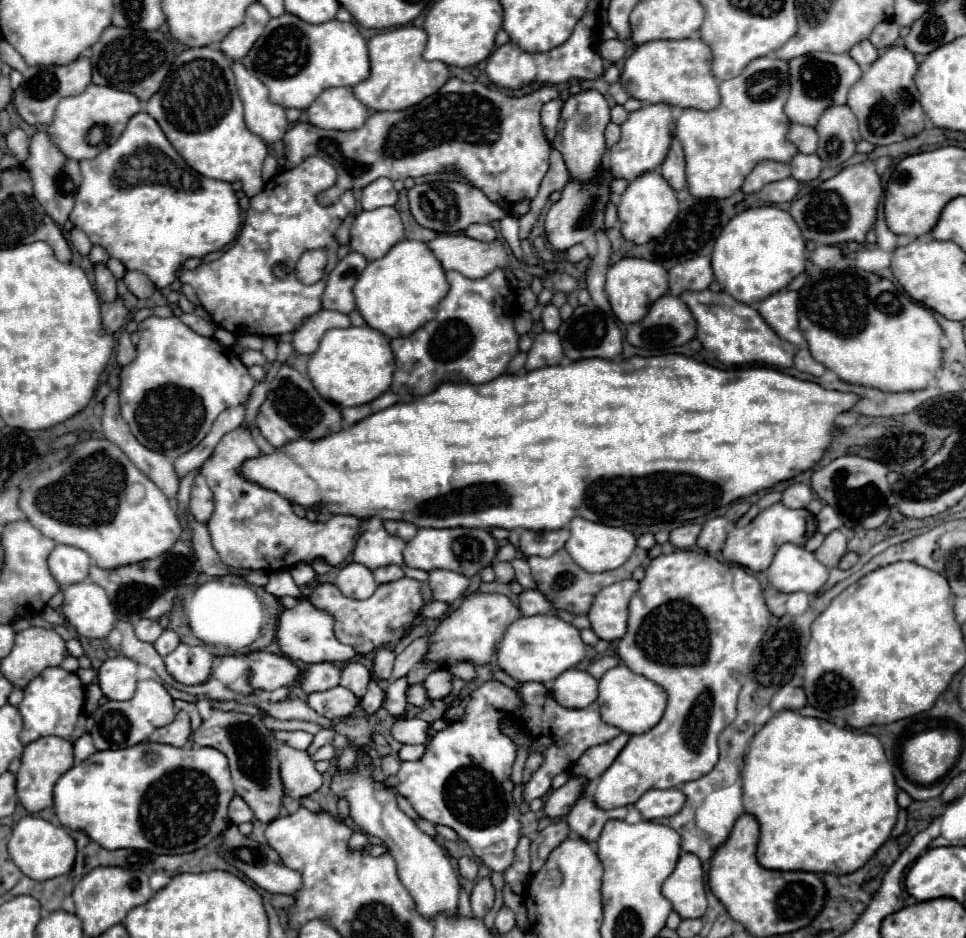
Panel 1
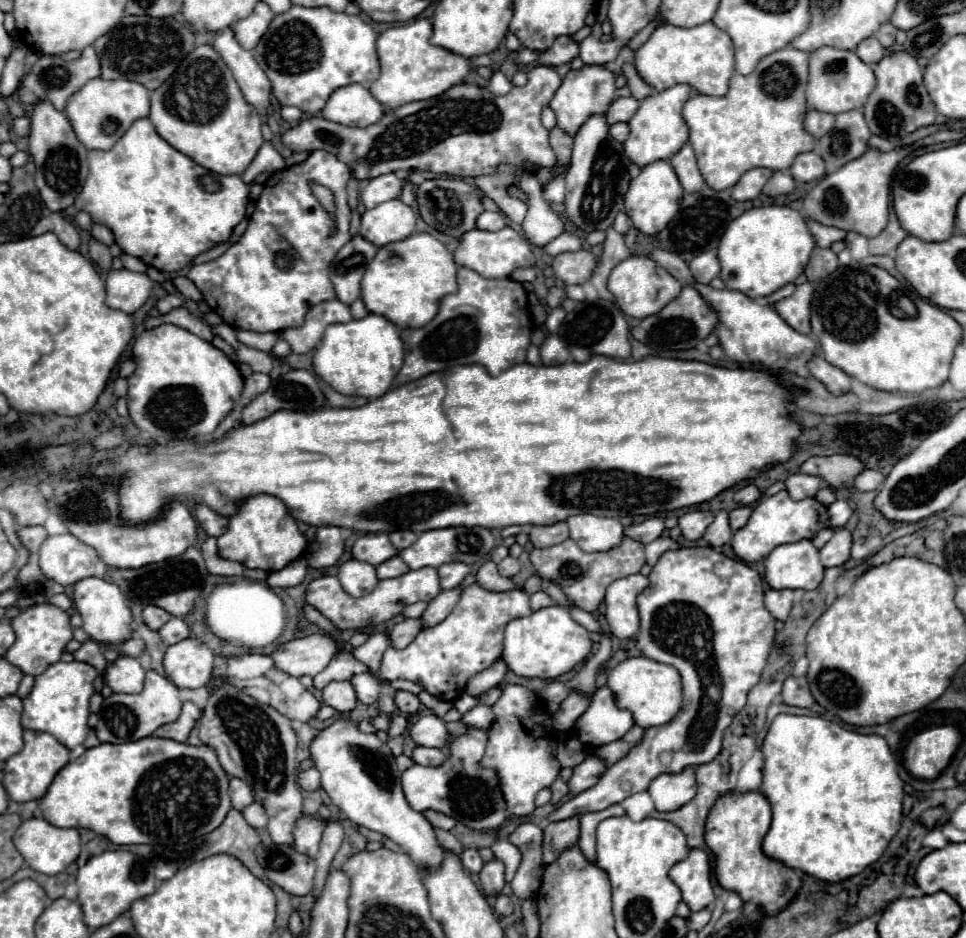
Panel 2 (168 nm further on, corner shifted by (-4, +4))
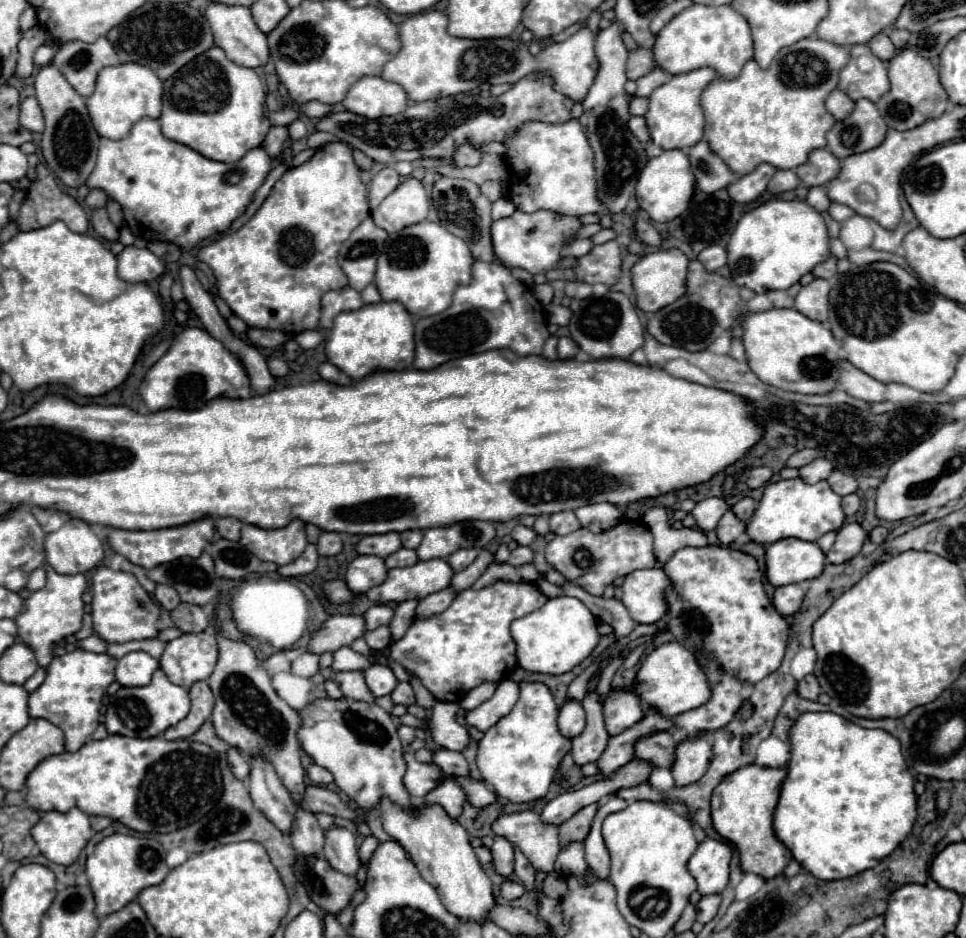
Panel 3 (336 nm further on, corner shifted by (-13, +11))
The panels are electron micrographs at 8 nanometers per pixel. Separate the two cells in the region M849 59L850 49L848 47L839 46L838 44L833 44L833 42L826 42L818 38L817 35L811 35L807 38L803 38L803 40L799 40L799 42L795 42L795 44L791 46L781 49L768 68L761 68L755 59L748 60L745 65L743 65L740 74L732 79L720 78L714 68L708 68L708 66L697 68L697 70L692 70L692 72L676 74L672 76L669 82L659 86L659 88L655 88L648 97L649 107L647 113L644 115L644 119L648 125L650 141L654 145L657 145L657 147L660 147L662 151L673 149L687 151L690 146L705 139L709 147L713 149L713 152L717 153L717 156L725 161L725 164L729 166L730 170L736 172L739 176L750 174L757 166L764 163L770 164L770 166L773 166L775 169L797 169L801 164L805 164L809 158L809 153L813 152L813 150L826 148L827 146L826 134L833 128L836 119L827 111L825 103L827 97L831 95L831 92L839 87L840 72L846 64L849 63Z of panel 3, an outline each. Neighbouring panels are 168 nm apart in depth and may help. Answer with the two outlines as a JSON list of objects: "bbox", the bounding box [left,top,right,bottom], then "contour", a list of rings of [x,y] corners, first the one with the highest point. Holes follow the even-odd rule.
[{"bbox":[700,35,850,176],"contour":[[[811,35],[781,49],[768,68],[761,68],[755,59],[748,60],[737,77],[713,80],[700,97],[705,115],[704,139],[725,161],[732,172],[745,176],[760,164],[770,164],[775,169],[797,169],[809,158],[813,150],[827,146],[826,134],[836,119],[827,111],[825,103],[833,90],[839,87],[841,70],[849,63],[850,49]]]},{"bbox":[644,68,719,150],"contour":[[[697,68],[672,76],[671,80],[655,90],[648,97],[649,107],[644,119],[648,125],[650,141],[664,150],[684,150],[704,139],[705,115],[700,104],[700,97],[705,88],[717,79],[719,74],[714,68]]]}]

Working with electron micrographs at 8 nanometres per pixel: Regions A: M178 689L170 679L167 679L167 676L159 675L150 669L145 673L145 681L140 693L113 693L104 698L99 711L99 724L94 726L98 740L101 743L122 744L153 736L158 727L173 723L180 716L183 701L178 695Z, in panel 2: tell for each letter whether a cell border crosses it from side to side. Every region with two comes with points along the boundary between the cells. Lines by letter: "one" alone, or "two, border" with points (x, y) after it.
A: one

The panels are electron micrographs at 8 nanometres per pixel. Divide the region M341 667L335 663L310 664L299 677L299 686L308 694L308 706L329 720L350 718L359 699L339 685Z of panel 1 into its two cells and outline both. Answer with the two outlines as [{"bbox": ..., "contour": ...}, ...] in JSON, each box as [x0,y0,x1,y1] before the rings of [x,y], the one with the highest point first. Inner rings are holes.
[{"bbox":[299,663,341,694],"contour":[[[335,663],[310,664],[299,677],[299,686],[306,694],[327,691],[339,684],[341,667]]]},{"bbox":[307,684,359,721],"contour":[[[339,684],[327,691],[310,693],[307,699],[308,706],[312,707],[313,711],[335,721],[350,718],[359,704],[359,699],[352,694],[352,691]]]}]

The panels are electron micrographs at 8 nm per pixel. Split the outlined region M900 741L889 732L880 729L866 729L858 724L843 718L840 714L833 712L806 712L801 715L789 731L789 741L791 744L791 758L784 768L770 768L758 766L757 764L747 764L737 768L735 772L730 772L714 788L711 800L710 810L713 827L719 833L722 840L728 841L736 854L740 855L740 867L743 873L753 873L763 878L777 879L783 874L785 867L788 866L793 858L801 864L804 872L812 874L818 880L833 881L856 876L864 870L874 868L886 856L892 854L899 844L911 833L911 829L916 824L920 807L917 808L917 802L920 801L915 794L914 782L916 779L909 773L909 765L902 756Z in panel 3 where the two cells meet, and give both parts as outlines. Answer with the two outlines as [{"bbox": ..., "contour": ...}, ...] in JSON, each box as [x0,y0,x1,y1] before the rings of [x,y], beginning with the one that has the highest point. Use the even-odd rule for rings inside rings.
[{"bbox":[773,712,920,881],"contour":[[[806,712],[801,715],[789,731],[789,741],[791,744],[791,758],[784,768],[787,770],[787,776],[783,781],[779,801],[775,808],[773,816],[773,829],[776,832],[777,839],[783,842],[789,848],[792,858],[797,860],[804,869],[804,872],[812,874],[818,880],[833,881],[856,876],[864,870],[874,868],[886,856],[892,854],[899,844],[911,833],[911,829],[916,824],[920,807],[917,808],[917,802],[920,801],[915,794],[914,782],[916,779],[909,773],[909,765],[902,756],[900,741],[889,732],[880,729],[866,729],[858,724],[843,718],[840,714],[833,712]]]},{"bbox":[710,764,792,880],"contour":[[[747,764],[727,774],[712,792],[710,810],[713,827],[722,840],[728,841],[740,855],[743,873],[775,880],[783,874],[792,859],[789,848],[777,839],[773,829],[773,816],[786,776],[786,768]]]}]

